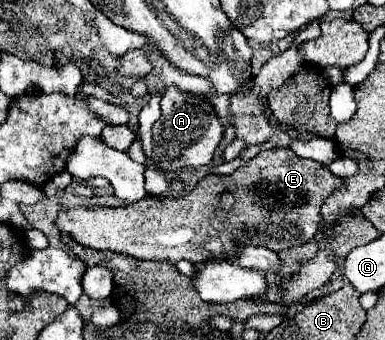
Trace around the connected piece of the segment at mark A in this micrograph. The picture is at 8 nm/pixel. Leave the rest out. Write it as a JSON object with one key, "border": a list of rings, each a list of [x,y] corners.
{"border":[[[175,85],[165,87],[161,99],[161,117],[153,127],[155,167],[163,173],[177,173],[183,167],[199,169],[207,165],[223,139],[225,125],[219,121],[207,97],[185,93]]]}

